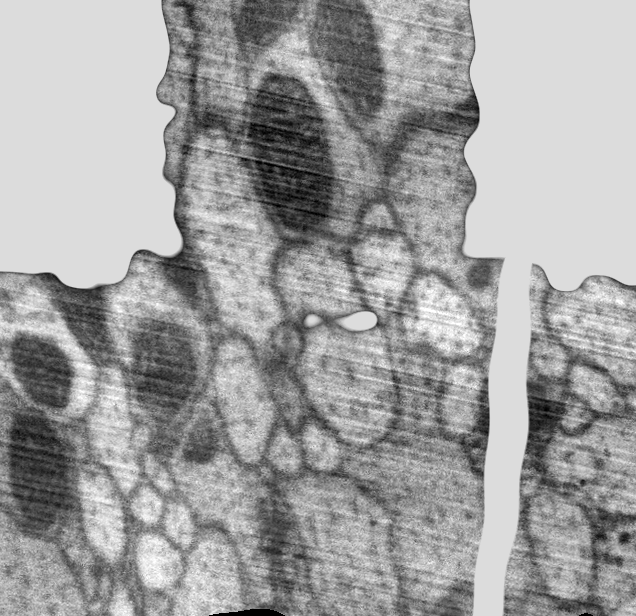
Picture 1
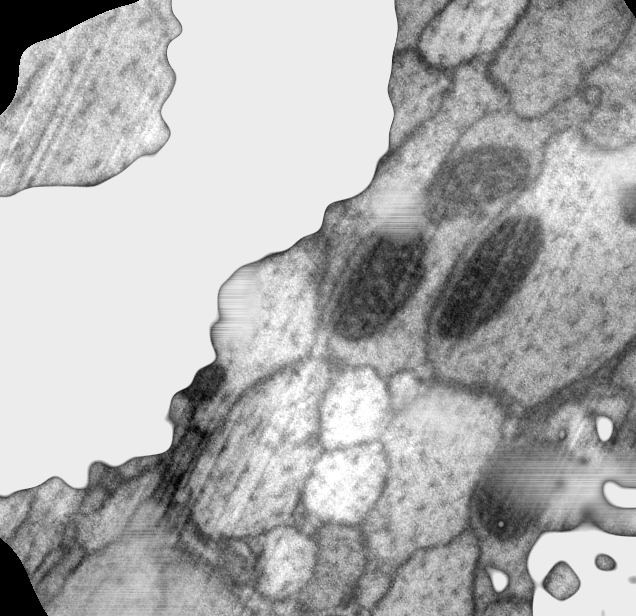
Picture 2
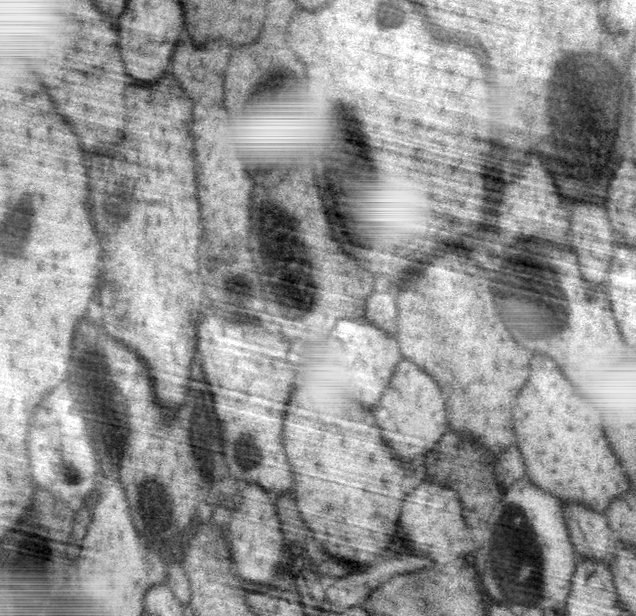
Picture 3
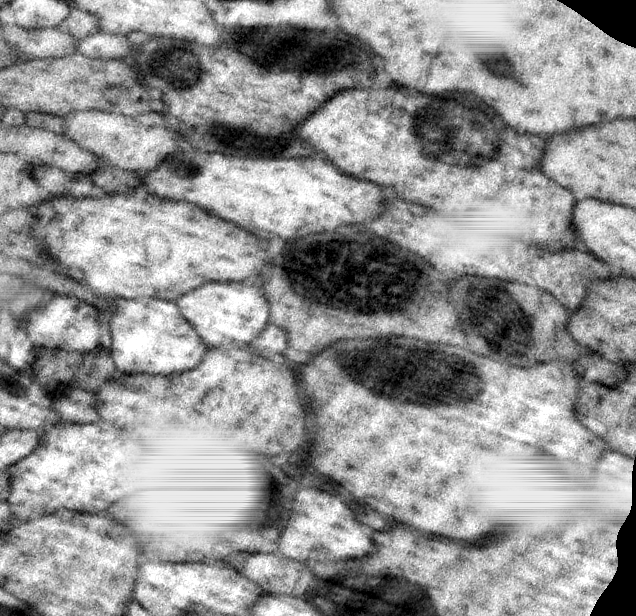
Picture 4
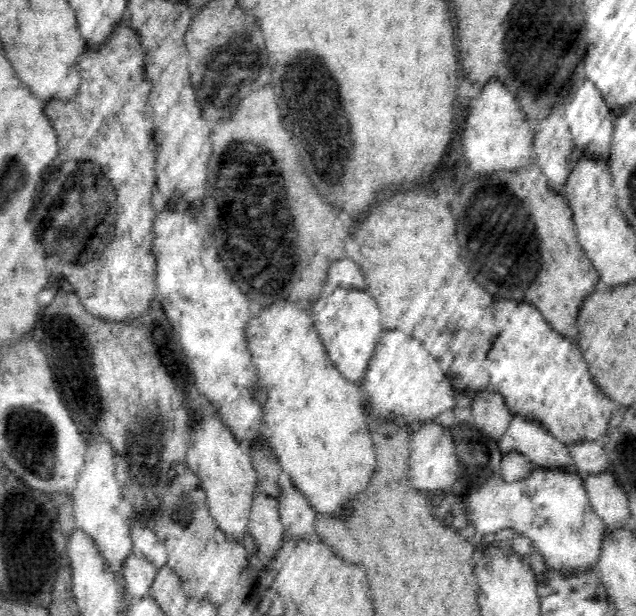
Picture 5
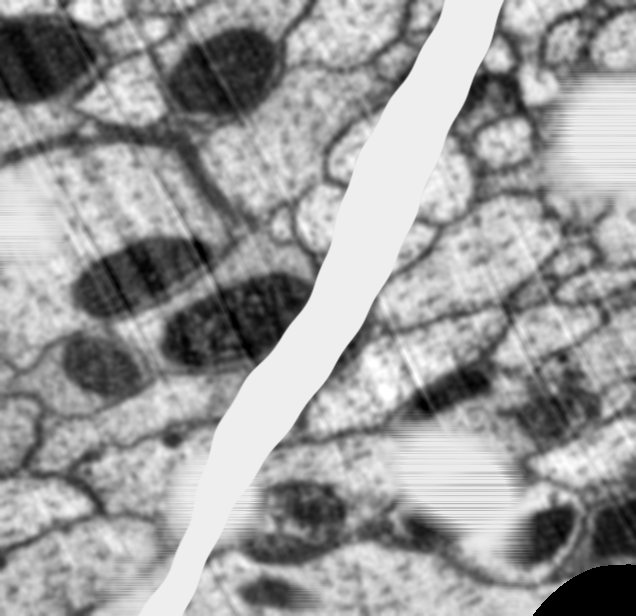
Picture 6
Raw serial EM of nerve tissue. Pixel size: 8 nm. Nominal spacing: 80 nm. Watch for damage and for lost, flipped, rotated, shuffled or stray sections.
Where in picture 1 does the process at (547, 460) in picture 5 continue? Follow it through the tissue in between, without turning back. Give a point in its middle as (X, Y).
(591, 383)

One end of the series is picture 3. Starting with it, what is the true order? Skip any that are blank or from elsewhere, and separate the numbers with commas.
3, 2, 4, 6, 5, 1

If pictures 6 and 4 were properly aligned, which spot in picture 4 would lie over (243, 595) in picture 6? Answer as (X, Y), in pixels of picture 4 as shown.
(536, 88)

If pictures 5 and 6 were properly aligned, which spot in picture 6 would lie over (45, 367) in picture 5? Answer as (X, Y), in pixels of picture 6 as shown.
(456, 538)

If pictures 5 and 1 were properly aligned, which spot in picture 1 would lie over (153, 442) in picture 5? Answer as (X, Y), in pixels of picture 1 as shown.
(173, 386)

